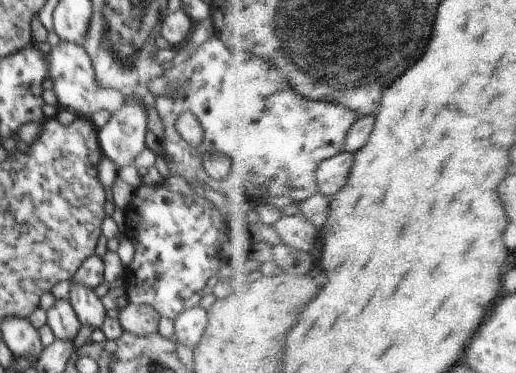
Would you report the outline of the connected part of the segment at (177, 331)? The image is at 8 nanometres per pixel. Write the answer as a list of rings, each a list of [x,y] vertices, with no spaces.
[[[204,305],[187,309],[184,313],[180,313],[174,322],[174,340],[180,345],[184,345],[186,349],[193,350],[202,339],[204,331],[206,331],[206,311]]]

